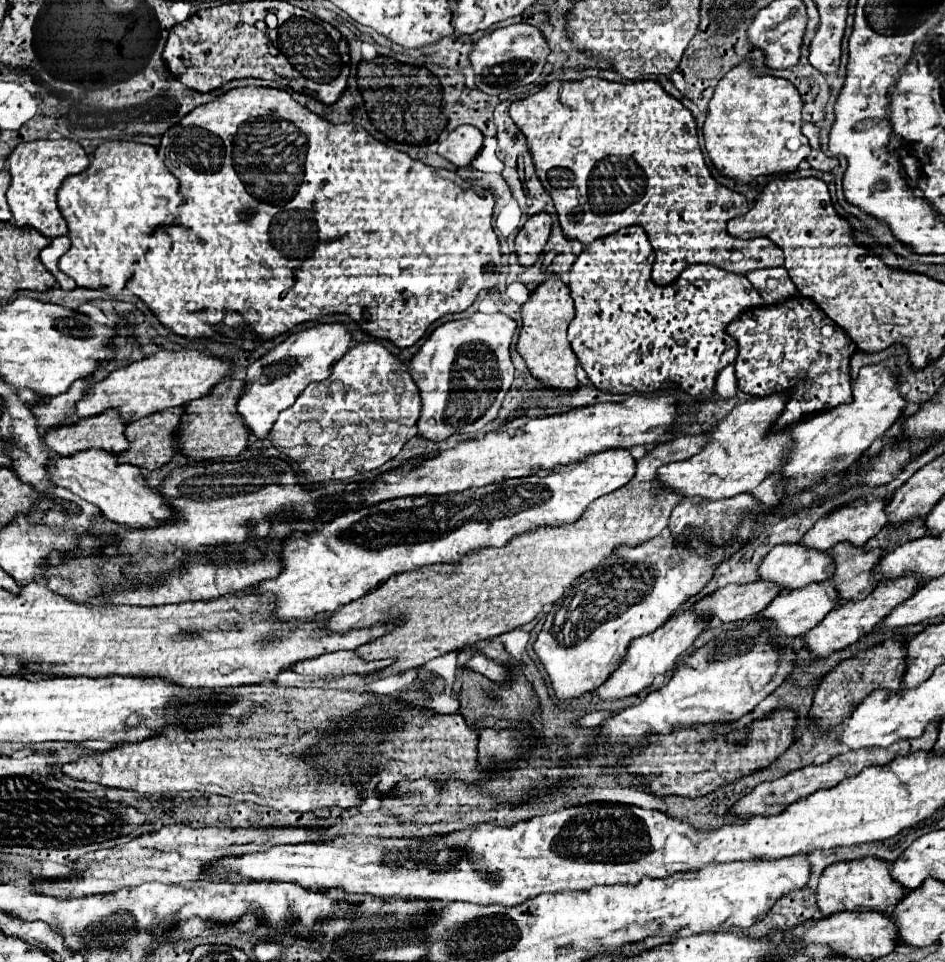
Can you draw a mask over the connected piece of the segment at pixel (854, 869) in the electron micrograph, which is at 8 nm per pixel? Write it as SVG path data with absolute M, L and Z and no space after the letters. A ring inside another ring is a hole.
M866 857L862 861L842 861L834 863L824 869L820 883L818 883L818 909L822 917L830 917L840 911L864 911L864 909L878 909L888 911L896 907L896 903L904 897L904 887L896 883L888 873L888 863Z

